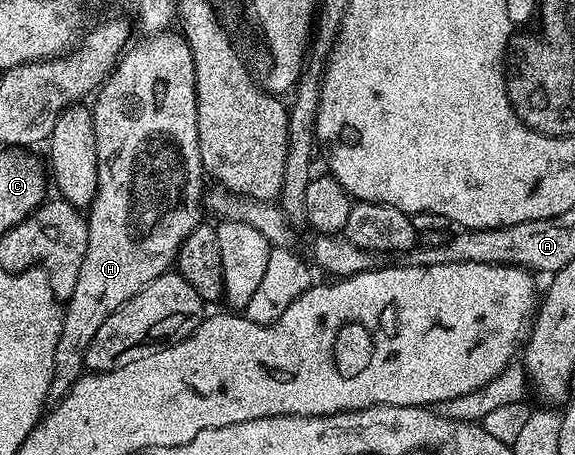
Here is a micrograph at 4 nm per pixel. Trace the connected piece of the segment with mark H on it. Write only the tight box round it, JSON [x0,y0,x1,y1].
[47,31,205,402]

